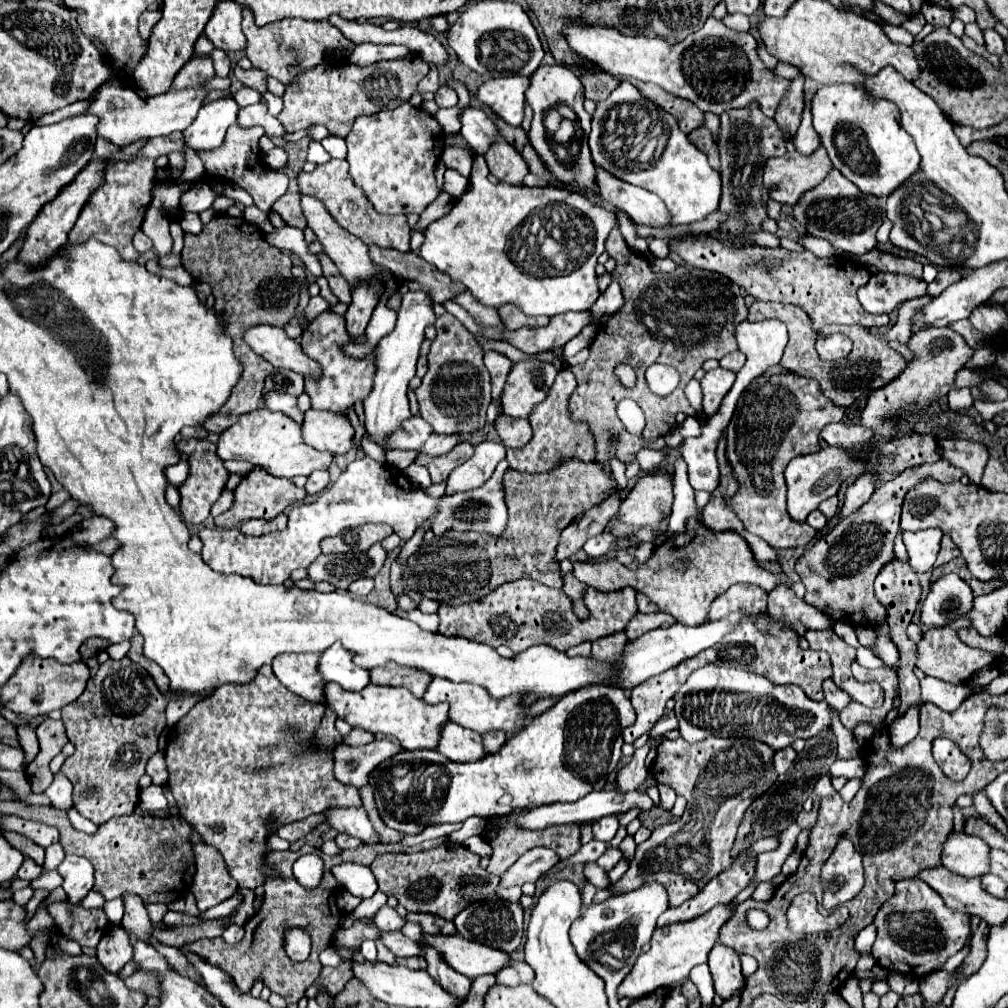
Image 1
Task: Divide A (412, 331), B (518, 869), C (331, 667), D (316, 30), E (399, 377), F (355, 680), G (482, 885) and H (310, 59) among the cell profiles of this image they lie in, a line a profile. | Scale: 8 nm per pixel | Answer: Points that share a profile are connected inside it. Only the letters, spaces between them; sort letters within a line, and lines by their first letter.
A E
B
C F
D H
G

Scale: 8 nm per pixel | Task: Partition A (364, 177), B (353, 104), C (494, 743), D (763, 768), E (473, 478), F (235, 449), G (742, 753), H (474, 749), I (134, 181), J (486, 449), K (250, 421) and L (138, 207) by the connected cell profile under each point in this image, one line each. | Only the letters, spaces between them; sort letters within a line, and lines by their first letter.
A
B
C
D G
E J
F K
H
I L

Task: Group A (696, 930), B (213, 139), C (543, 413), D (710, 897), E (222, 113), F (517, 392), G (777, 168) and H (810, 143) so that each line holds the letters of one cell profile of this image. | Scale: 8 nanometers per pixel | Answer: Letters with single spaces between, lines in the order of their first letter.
A
B E
C
D
F
G
H

